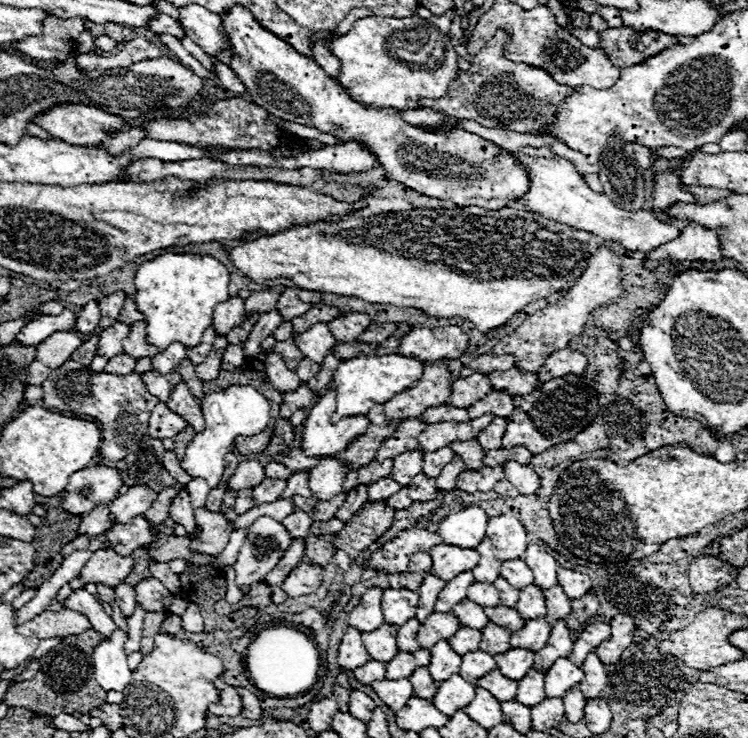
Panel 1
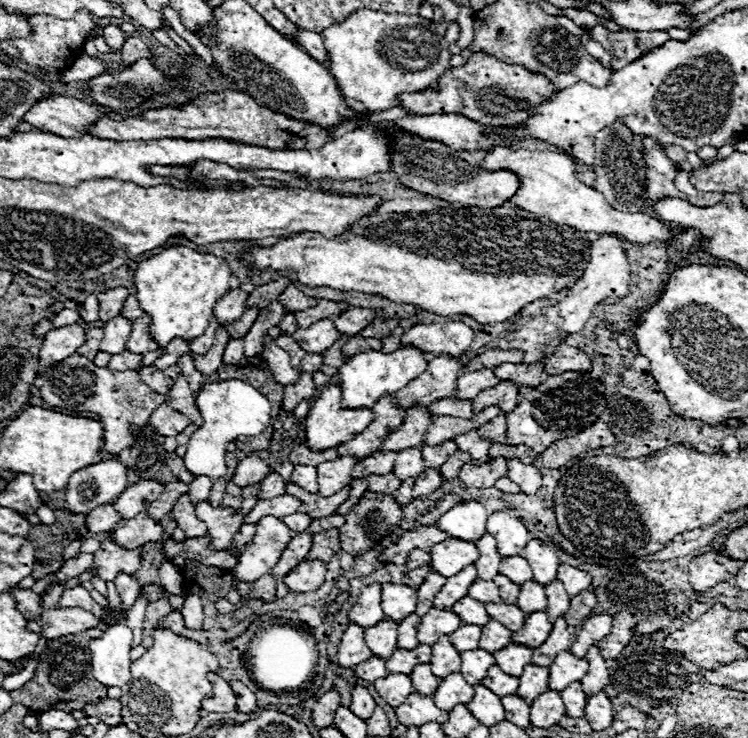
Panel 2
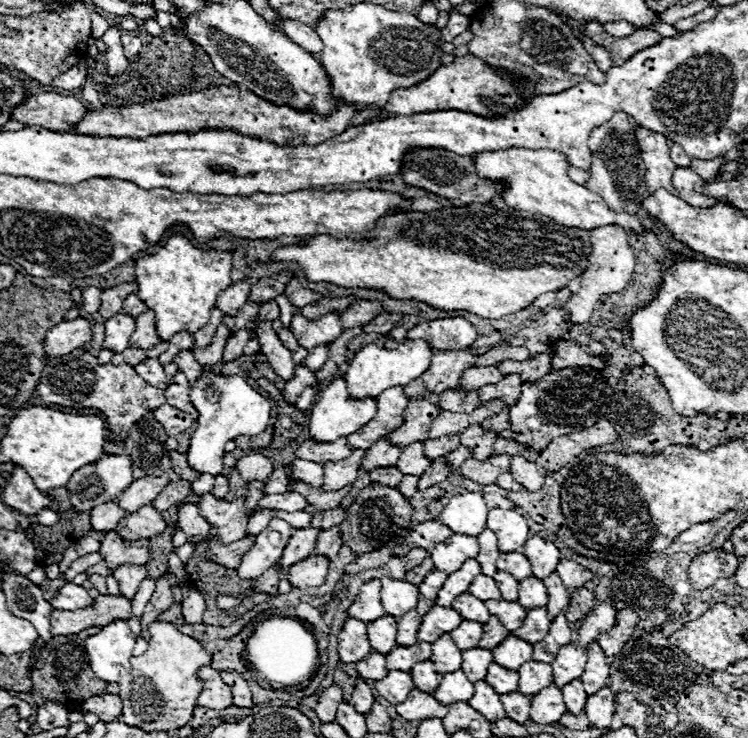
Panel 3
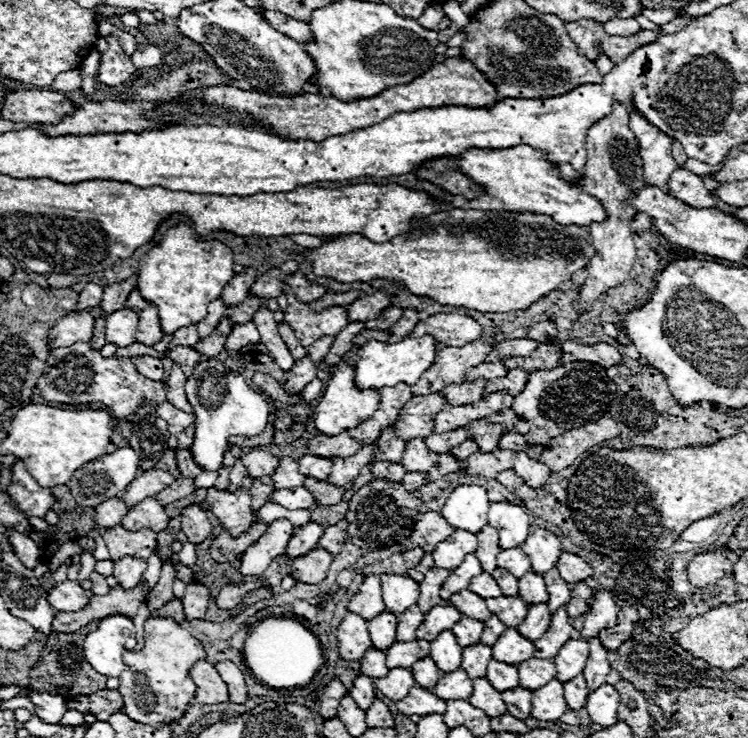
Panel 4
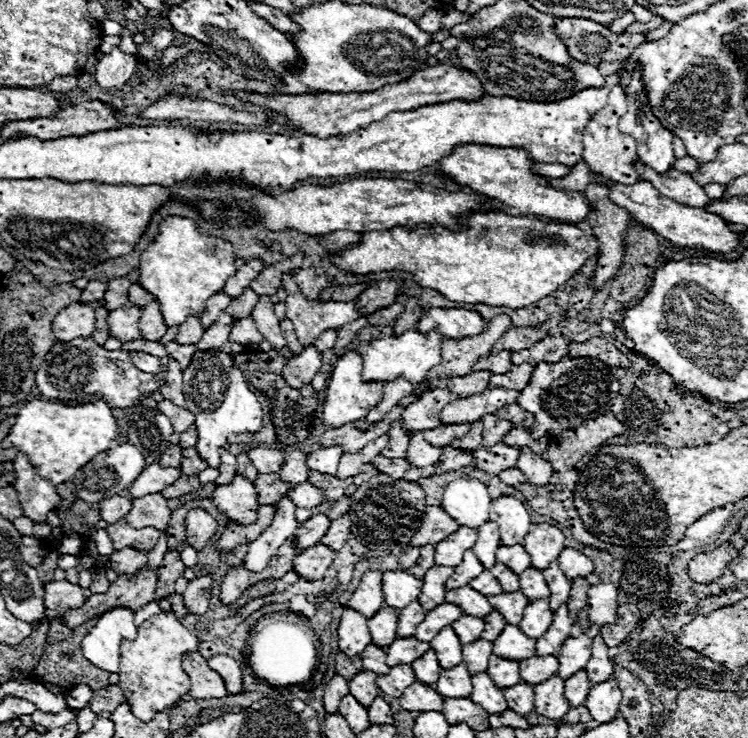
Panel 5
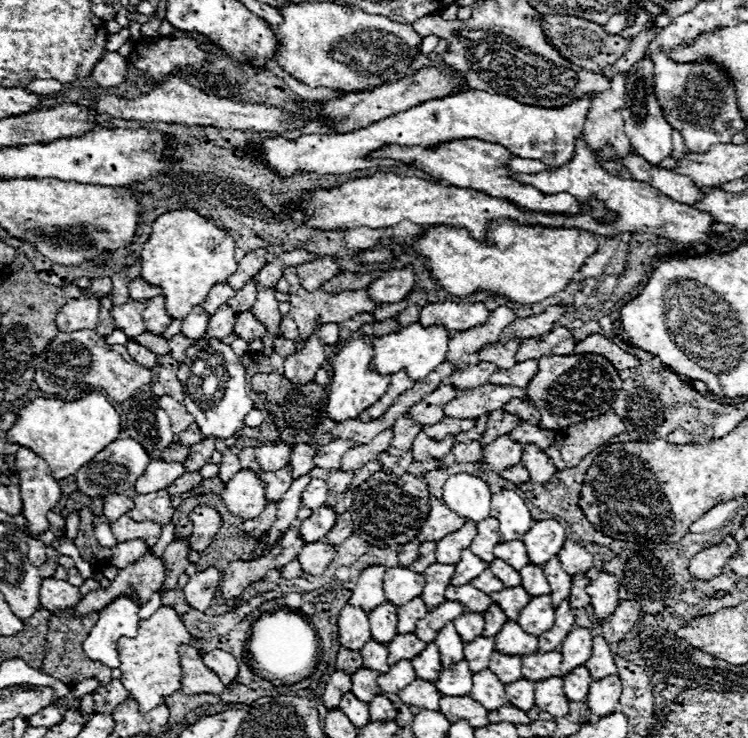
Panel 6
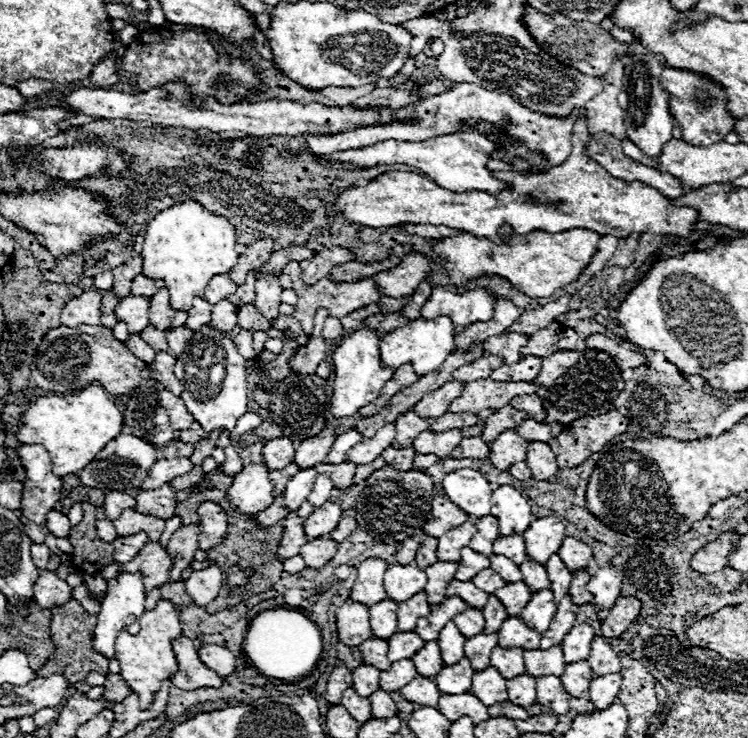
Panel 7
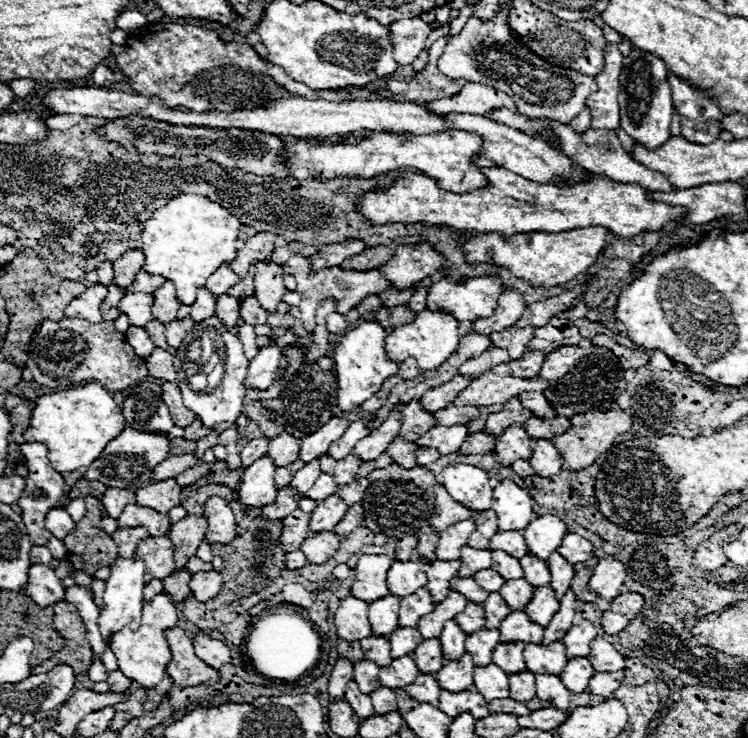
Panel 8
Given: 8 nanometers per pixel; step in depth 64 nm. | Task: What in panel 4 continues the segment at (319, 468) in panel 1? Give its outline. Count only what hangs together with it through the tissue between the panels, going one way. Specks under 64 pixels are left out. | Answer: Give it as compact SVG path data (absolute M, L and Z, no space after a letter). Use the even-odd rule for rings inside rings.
M364 444L364 448L360 448L360 452L356 452L354 456L336 458L332 466L332 476L328 480L340 486L344 486L346 482L352 482L352 478L356 478L360 470L372 462L374 454L376 454L376 444Z

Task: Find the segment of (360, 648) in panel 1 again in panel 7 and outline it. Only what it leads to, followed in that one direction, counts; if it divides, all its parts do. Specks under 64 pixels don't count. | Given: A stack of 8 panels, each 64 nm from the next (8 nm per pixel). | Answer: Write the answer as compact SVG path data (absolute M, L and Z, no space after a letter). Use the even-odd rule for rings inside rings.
M350 598L336 610L336 626L340 642L348 646L360 646L364 640L372 638L368 608L352 602Z

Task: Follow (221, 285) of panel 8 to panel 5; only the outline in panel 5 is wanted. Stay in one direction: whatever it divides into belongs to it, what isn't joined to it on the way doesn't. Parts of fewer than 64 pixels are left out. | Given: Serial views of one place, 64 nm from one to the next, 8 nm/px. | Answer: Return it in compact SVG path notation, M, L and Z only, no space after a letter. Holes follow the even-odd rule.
M224 290L212 294L212 296L206 300L206 306L204 306L204 316L202 316L204 328L208 328L208 326L216 320L216 316L218 316L222 310L228 308L228 304L230 304L230 296L228 296Z

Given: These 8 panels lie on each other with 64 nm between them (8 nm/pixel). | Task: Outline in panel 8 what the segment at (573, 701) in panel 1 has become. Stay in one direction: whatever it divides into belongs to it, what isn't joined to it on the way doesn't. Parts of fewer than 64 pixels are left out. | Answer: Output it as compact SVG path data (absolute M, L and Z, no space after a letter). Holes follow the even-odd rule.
M582 656L570 658L568 664L564 666L564 670L560 672L560 680L574 694L584 692L588 688L588 682L590 682L592 676L594 676L592 664L590 664L588 658L582 658Z

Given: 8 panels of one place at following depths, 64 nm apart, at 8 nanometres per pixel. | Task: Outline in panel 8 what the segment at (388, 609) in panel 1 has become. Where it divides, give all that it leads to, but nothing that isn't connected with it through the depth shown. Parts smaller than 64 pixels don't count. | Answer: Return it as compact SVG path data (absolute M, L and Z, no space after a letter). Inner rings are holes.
M394 562L392 568L388 570L388 588L392 594L404 598L412 592L416 592L418 588L426 586L428 578L426 572L422 572L422 564L420 562Z

